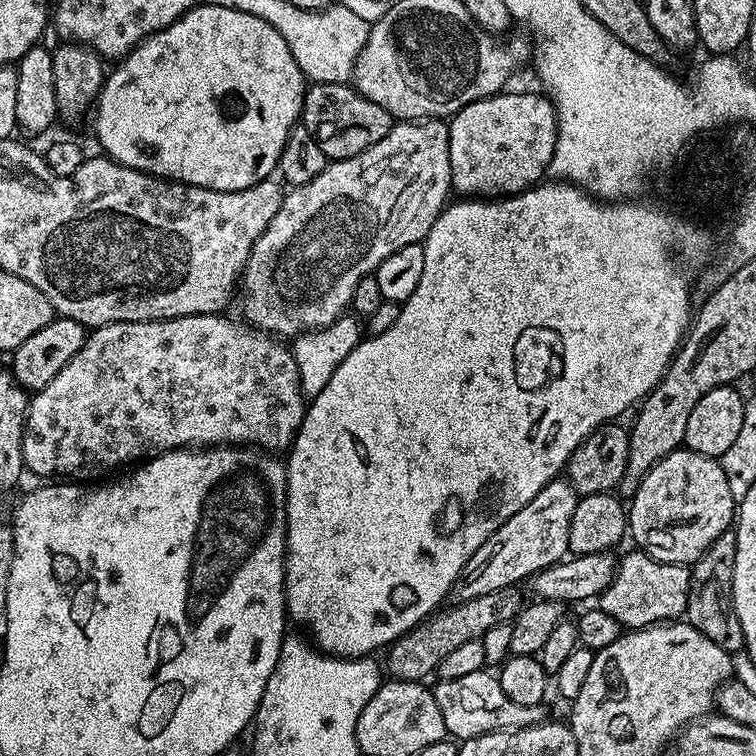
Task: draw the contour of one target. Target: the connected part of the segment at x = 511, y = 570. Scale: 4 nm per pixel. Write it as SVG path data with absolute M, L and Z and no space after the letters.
M567 479L552 480L518 514L514 514L466 562L462 574L456 580L454 596L457 601L478 598L482 594L497 592L503 588L519 585L519 580L527 581L543 568L559 564L569 555L568 539L570 538L570 518L574 518L574 506L578 494Z

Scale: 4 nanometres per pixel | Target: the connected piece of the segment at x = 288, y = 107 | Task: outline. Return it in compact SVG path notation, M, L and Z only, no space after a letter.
M207 2L197 3L195 8L170 26L155 32L152 36L147 36L113 68L116 69L113 72L111 69L105 75L104 87L100 89L94 105L96 140L104 147L101 148L103 155L127 168L149 172L157 178L193 184L199 188L233 192L252 188L258 182L269 179L277 171L282 146L286 146L286 138L290 130L297 127L304 110L306 81L302 70L298 70L298 62L294 62L294 54L290 54L290 46L286 46L286 38L282 38L282 34L278 34L278 30L274 30L270 22L262 22L262 18L254 18L254 14L242 14L242 10L230 10L226 6L210 6Z

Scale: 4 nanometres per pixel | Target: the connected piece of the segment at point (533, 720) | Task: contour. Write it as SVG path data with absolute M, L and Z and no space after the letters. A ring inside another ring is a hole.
M481 670L461 678L440 680L433 687L435 702L442 713L443 722L446 724L449 735L457 741L472 740L486 733L529 728L547 719L547 707L544 704L523 706L518 702L512 702L502 692L499 679L488 672L491 671Z

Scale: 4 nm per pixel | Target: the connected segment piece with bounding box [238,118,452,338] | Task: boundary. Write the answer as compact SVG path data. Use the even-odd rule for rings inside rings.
M440 118L393 123L392 129L388 131L386 138L382 138L382 142L374 142L374 146L362 150L362 154L358 154L354 158L329 162L322 170L322 174L318 174L318 178L314 178L314 182L292 188L285 195L278 214L274 214L274 218L270 218L270 226L266 226L266 230L260 235L258 242L254 242L254 246L250 250L250 258L246 262L244 274L240 277L238 285L239 296L241 295L240 312L244 315L241 316L243 323L276 338L295 338L303 332L317 332L320 328L328 328L335 320L339 320L349 311L354 298L354 290L357 289L358 282L362 282L362 278L373 275L378 265L386 258L390 258L390 254L394 254L394 250L402 250L402 246L419 244L423 241L430 226L434 226L434 222L449 203L448 192L450 193L451 188L448 124Z

